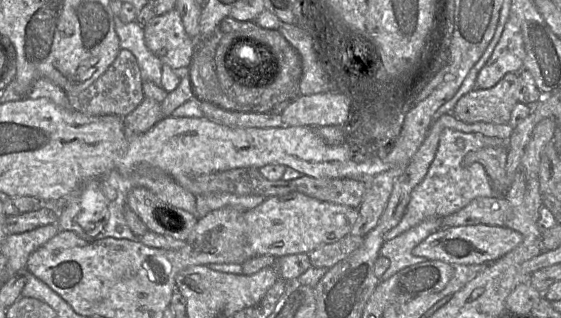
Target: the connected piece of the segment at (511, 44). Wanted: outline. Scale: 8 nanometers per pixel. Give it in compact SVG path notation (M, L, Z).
M509 17L492 55L479 71L475 88L494 87L505 74L519 73L526 56L521 28L515 17Z

